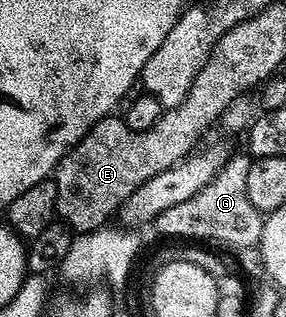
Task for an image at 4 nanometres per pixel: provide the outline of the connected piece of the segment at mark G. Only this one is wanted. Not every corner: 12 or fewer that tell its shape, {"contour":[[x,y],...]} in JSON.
{"contour":[[240,152],[195,196],[157,216],[167,238],[258,247],[264,215],[249,200]]}

